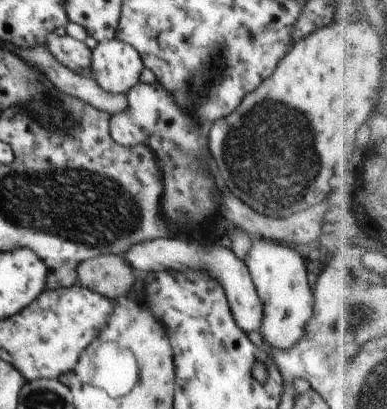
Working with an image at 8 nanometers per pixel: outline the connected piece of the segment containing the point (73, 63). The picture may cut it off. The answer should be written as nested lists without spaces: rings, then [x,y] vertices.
[[[57,34],[49,35],[46,47],[48,51],[54,55],[54,59],[64,65],[66,69],[70,69],[76,75],[92,78],[91,68],[91,49],[79,40],[71,36]]]

